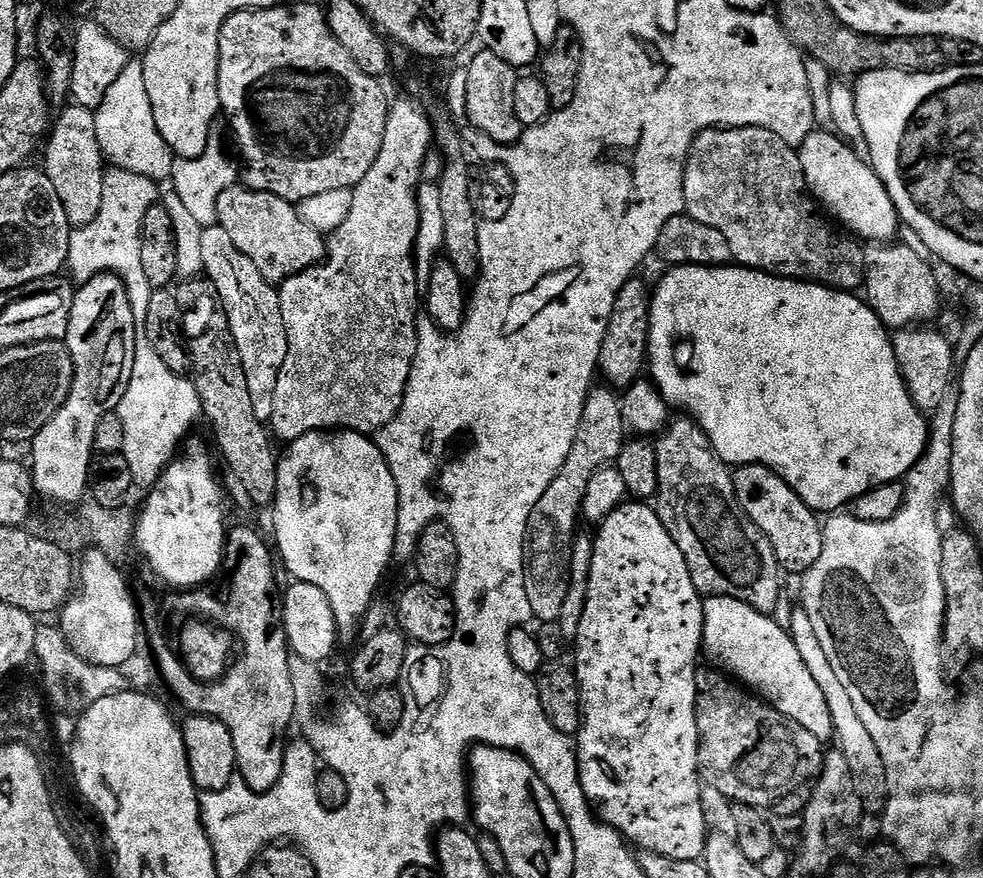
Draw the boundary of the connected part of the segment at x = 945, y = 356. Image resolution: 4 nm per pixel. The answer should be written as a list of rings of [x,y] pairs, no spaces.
[[[909,326],[897,328],[891,333],[894,358],[898,358],[898,370],[908,387],[908,393],[920,411],[931,414],[938,410],[946,390],[954,383],[958,372],[958,361],[953,341],[947,340],[932,326]]]

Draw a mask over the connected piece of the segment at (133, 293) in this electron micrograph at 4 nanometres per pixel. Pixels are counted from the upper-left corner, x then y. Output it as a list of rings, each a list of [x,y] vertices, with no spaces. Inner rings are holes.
[[[109,167],[102,182],[102,206],[98,209],[98,218],[86,226],[75,229],[68,243],[67,271],[71,279],[83,282],[111,272],[119,278],[126,288],[130,310],[134,312],[134,322],[142,326],[146,322],[146,310],[150,303],[150,294],[154,291],[147,280],[142,267],[140,253],[140,231],[142,218],[161,199],[157,181],[130,170]]]

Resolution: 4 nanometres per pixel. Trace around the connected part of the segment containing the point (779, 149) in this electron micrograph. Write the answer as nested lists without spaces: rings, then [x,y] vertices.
[[[718,127],[699,132],[690,146],[688,161],[684,167],[684,212],[690,218],[694,218],[698,222],[706,222],[706,226],[714,226],[714,230],[719,230],[726,237],[726,242],[730,242],[732,259],[737,265],[745,268],[756,268],[758,271],[768,272],[772,276],[784,276],[788,280],[807,280],[814,284],[825,284],[827,288],[834,288],[837,292],[855,293],[857,290],[863,289],[865,245],[859,239],[849,235],[847,231],[841,230],[825,215],[821,205],[817,203],[808,190],[799,151],[793,145],[782,142],[782,138],[778,138],[778,134],[774,134],[770,130],[765,128]]]

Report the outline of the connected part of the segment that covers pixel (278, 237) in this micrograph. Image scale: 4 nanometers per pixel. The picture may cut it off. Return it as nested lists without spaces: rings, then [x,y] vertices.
[[[233,186],[218,197],[216,224],[258,266],[258,274],[279,286],[294,274],[315,268],[326,255],[326,240],[321,232],[302,222],[297,205],[274,194],[256,192],[252,188]]]

